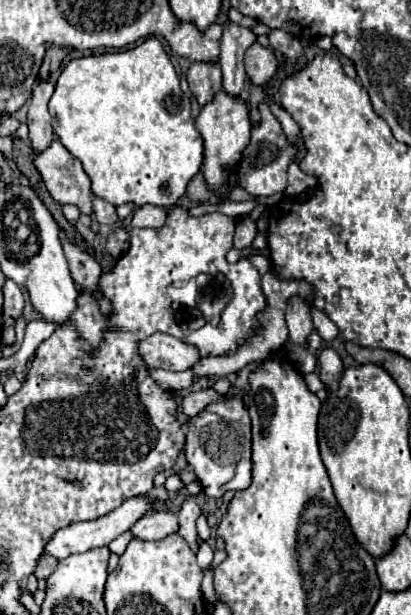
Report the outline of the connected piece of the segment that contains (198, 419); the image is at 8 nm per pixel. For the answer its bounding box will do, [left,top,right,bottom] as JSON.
[184,398,252,498]

